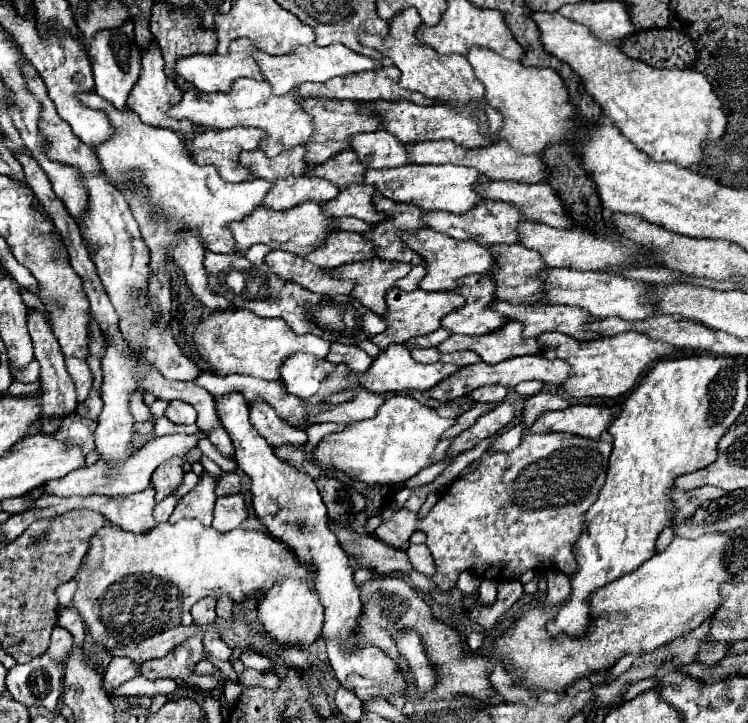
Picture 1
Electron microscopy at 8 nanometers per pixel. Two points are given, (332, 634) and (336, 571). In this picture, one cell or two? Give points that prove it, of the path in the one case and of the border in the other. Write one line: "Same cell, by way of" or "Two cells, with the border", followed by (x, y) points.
Same cell, by way of (335, 603)

